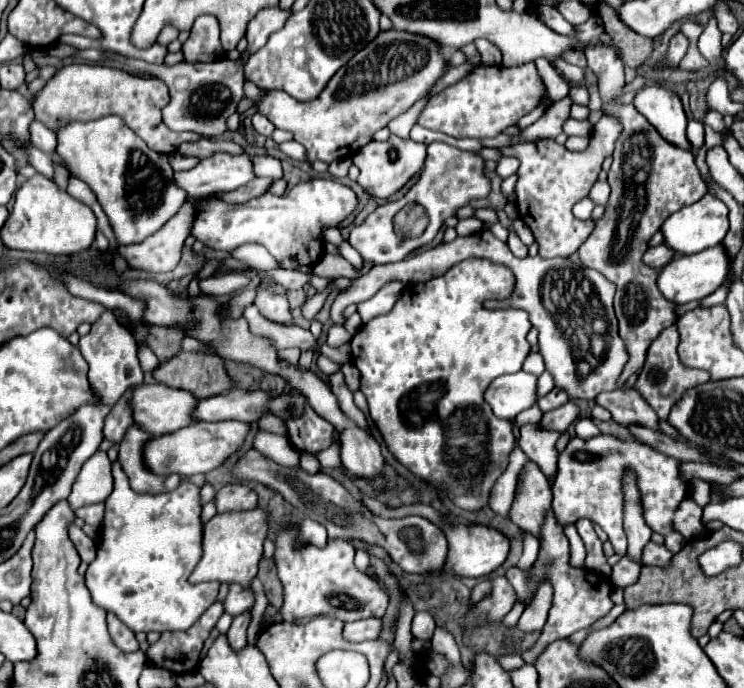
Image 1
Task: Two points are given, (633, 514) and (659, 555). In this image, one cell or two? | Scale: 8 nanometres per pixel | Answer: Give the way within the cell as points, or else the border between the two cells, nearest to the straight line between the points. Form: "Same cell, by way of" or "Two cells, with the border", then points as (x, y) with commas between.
Two cells, with the border (642, 565), (642, 555), (644, 547), (646, 547), (646, 545), (651, 541)

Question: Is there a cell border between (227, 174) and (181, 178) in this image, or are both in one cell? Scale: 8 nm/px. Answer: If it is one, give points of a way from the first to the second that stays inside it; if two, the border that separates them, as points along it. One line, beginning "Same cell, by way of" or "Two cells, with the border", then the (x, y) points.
Same cell, by way of (204, 173)

